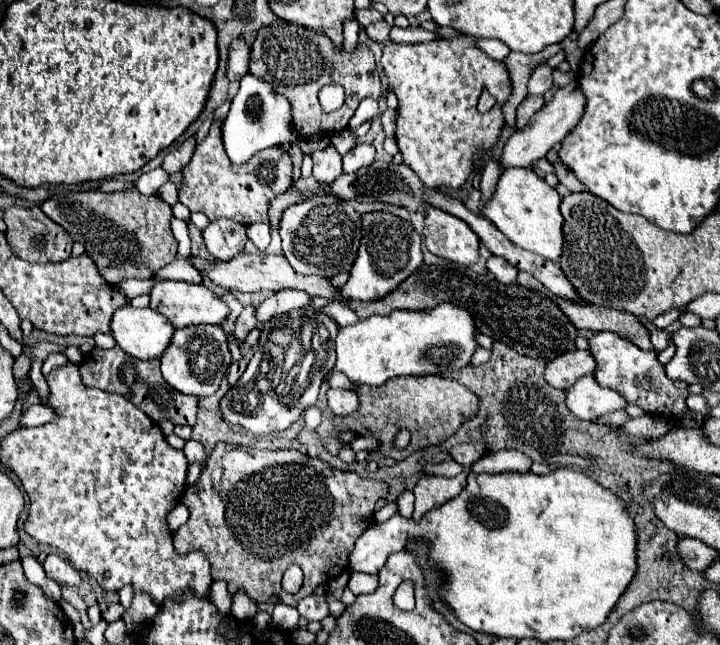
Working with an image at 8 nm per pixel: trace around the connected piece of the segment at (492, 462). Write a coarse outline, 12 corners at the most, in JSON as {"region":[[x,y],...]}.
{"region":[[515,450],[485,454],[467,472],[529,472],[531,460]]}

